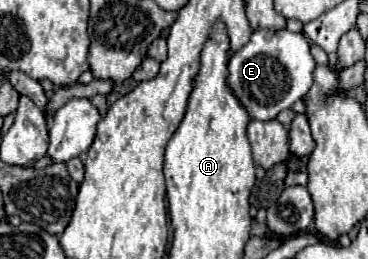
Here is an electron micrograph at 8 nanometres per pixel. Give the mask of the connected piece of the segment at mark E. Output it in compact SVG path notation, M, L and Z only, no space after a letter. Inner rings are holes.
M260 28L260 30L254 30L248 44L244 44L230 58L228 84L232 86L234 94L238 96L238 100L242 102L242 106L248 110L248 114L254 120L274 120L278 112L288 110L296 100L300 100L310 90L314 66L316 66L316 62L310 56L310 46L308 46L308 40L304 38L304 34L294 34L286 28L282 28L282 30Z

